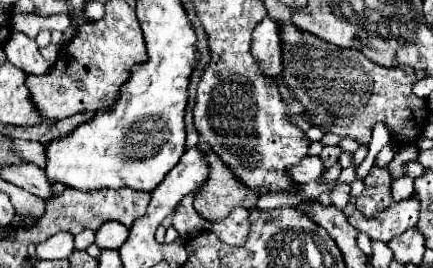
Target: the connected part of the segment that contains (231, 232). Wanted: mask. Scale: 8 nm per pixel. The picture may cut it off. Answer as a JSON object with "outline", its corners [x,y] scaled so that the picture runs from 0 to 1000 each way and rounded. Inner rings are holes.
{"outline":[[[540,776],[527,813],[490,836],[490,866],[531,918],[554,918],[573,888],[577,836],[573,836],[573,791],[564,776]]]}

